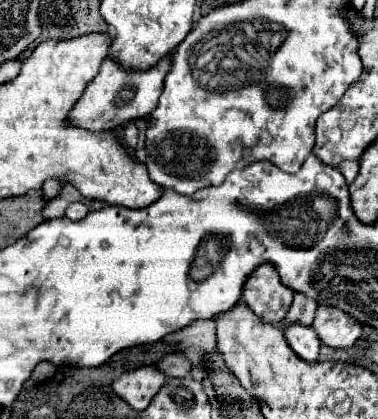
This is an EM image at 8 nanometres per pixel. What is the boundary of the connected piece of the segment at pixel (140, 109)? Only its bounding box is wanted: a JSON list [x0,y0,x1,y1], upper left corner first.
[69,55,171,131]

